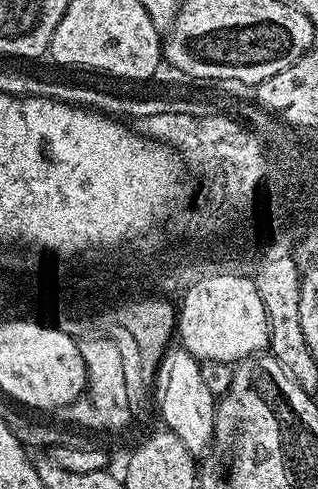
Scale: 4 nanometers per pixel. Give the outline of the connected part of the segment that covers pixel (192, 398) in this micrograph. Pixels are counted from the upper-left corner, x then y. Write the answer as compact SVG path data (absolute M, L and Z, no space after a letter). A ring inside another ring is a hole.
M169 348L162 357L159 371L159 412L164 429L173 430L194 456L201 456L212 447L213 425L217 402L211 388L203 380L201 362L184 348Z

